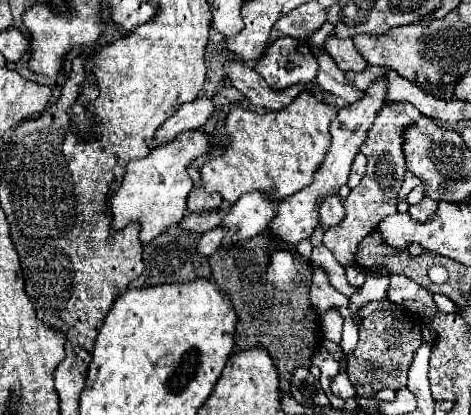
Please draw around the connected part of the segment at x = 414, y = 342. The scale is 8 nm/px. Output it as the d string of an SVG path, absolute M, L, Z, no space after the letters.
M378 310L362 320L356 348L348 354L348 376L356 388L356 398L372 398L382 388L400 390L406 386L406 374L414 352L422 346L420 324L414 318L398 322L386 310Z

